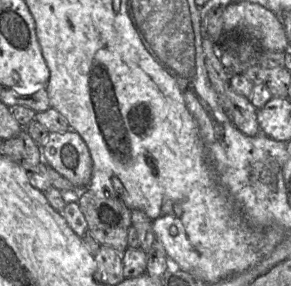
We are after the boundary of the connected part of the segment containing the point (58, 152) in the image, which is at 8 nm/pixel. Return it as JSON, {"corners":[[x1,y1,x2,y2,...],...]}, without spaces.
{"corners":[[76,131,49,133,41,151,44,162,76,188,89,184,93,162,86,143]]}

